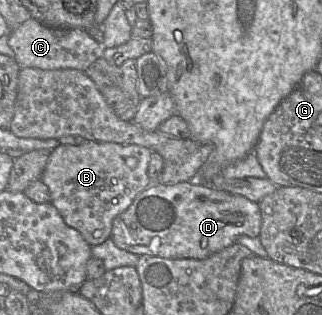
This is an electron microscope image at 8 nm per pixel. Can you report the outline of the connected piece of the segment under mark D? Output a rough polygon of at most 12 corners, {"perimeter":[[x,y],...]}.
{"perimeter":[[152,183],[114,220],[137,255],[205,259],[258,237],[258,203]]}

